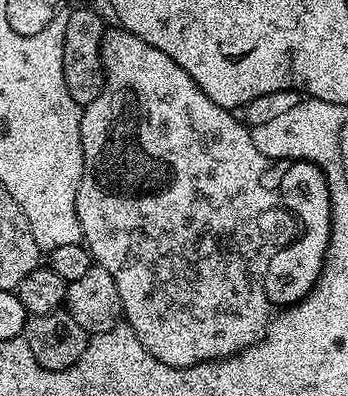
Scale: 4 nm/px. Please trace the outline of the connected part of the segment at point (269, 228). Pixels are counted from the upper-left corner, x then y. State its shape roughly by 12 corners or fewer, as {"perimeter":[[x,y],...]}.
{"perimeter":[[109,28],[77,219],[175,368],[271,321],[250,127]]}

